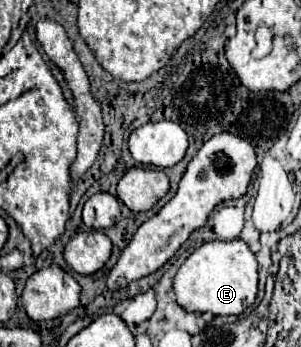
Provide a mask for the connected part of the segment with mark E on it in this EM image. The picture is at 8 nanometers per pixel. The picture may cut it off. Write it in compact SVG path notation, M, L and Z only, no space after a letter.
M209 241L195 249L179 267L173 289L177 303L189 313L241 315L257 297L257 261L245 241Z

